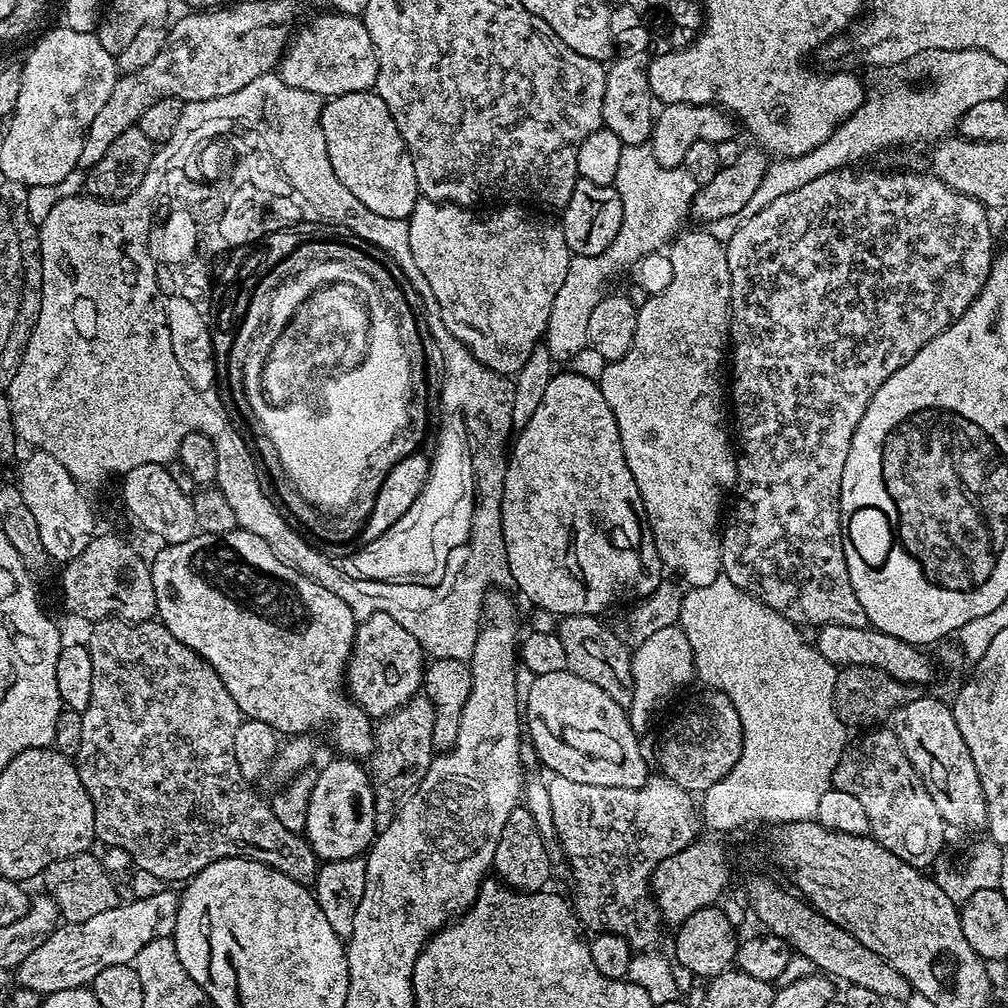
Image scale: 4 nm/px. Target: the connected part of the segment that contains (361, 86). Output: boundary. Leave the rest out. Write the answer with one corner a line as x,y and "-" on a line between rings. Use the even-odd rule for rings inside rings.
331,10
321,13
304,29
301,27
285,48
278,65
282,82
321,98
373,91
378,78
378,58
363,19

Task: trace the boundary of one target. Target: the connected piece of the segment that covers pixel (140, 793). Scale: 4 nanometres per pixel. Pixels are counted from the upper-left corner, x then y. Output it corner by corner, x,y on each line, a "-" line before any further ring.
117,618
95,621
91,625
92,633
86,637
90,662
94,662
94,683
90,686
90,706
80,713
82,718
82,746
78,746
78,754
74,758
78,778
82,778
82,786
86,794
90,794
94,806
94,830
96,840
99,843
109,844
112,848
121,848
135,867
154,874
155,877
171,882
180,880
187,882
193,876
197,876
210,862
218,862
222,858
231,856
244,856
247,860
257,860
290,878
294,882
305,886
315,885
316,874
320,871
321,861
317,860
307,839
301,833
294,830
286,830
282,822
274,814
271,803
263,800
255,792
253,781
244,777
238,766
238,758
234,758
234,736
238,734
238,726
242,719
242,713
238,702
230,698
230,690
218,678
214,666
206,662
190,646
178,642
170,630
161,624
159,619
140,621
137,624
128,623

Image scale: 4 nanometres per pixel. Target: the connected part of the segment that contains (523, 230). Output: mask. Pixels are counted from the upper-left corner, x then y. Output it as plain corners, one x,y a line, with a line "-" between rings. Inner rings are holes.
419,199
416,201
414,210
412,211
411,216
408,217
408,233
410,234
410,251
414,256
414,263
421,270
422,274
426,278
426,282
430,282
430,290
434,290
434,298
438,298
438,306
442,310
442,322
446,322
446,330
450,330
450,334
454,334
454,338
458,338
458,342
462,342
465,346
468,347
469,351
472,352
473,357
478,360
478,362
484,364
490,370
494,372
500,372
505,374
515,374
520,371
520,367
526,362
526,358
530,358
530,354
534,351
535,348
541,343
544,331
548,328
548,323
550,322
550,310
554,306
554,294
558,294
558,289
562,286
562,282
566,279
566,266
570,266
572,261
572,253
568,251
566,246
566,238
562,234
559,223
552,222
552,224
547,224
544,220
535,220
530,213
527,212
527,207
524,206
496,206
504,208
496,208
493,212
484,212
479,216
476,213
476,210
473,210
471,207
462,205
462,204
439,204
436,200
426,200

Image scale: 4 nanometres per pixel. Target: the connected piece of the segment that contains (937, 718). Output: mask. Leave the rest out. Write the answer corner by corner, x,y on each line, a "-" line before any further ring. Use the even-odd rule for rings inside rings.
920,694
892,713
890,727
898,742
902,742
910,766
914,766
922,778
930,798
934,798
934,806
938,806
938,814
942,814
945,825
949,829
965,828
968,832
987,829
988,811
978,782
978,769
974,767
974,758
970,758
970,749
962,739
962,730
958,730
958,722
954,722
951,707
932,696

